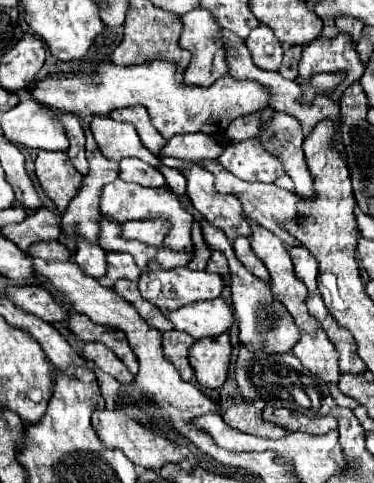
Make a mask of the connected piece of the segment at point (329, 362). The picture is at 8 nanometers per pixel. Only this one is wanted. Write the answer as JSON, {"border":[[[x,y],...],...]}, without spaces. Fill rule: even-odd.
{"border":[[[318,329],[314,335],[302,331],[300,341],[294,345],[292,353],[300,359],[300,363],[310,373],[314,373],[326,381],[332,397],[336,399],[336,403],[340,407],[348,407],[348,405],[350,405],[350,409],[358,407],[358,403],[354,399],[350,399],[338,391],[338,375],[340,375],[338,373],[338,353],[322,329]]]}

